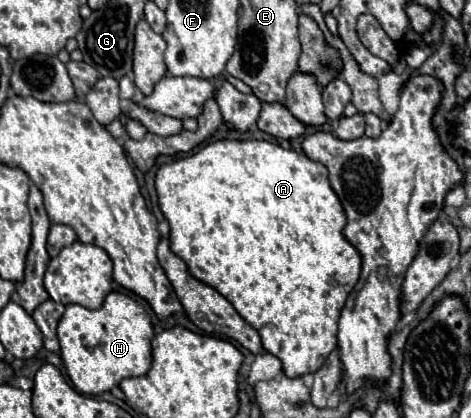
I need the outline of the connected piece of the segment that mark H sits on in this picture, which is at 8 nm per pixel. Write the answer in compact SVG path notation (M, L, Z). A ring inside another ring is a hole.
M109 293L105 297L105 303L101 309L87 309L81 305L67 305L59 327L57 327L57 339L61 343L61 359L67 369L69 379L77 387L79 393L85 395L99 395L105 393L121 383L121 379L127 377L139 377L145 375L151 367L151 339L153 339L153 325L147 315L147 311L129 295L125 293Z

